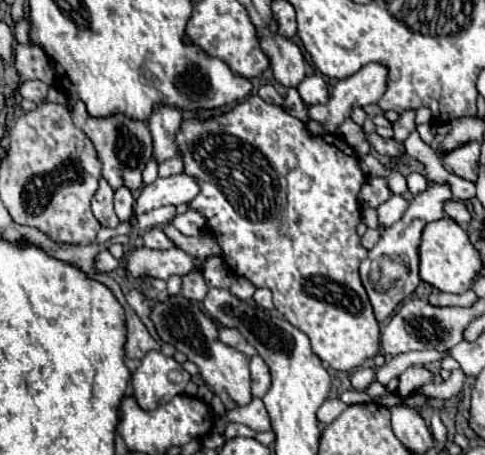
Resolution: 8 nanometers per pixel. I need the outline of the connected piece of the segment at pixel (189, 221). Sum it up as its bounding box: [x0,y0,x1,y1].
[172,208,206,236]

